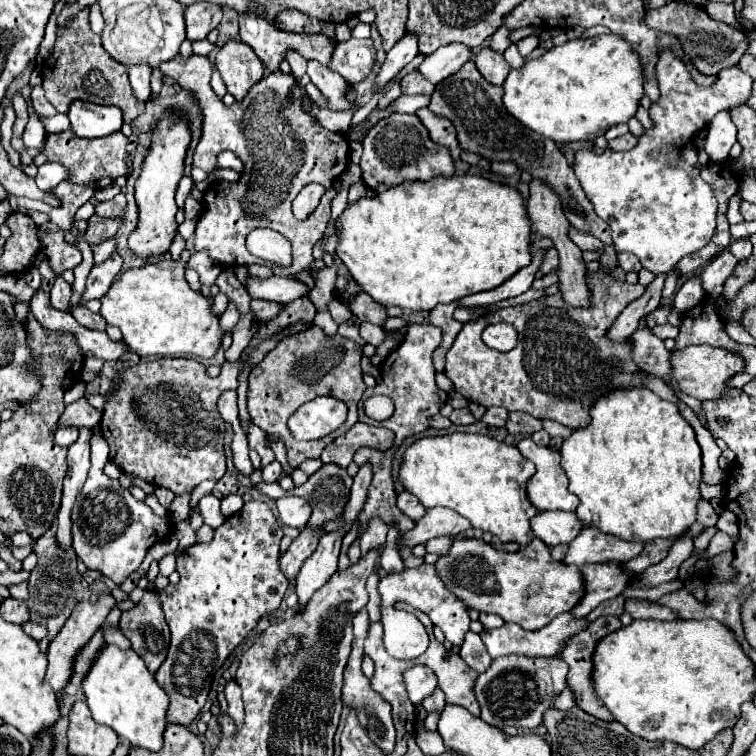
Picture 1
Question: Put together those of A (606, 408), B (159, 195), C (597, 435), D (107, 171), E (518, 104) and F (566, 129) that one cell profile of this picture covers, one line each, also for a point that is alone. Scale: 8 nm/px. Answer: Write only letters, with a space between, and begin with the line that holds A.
A C
B
D
E F

